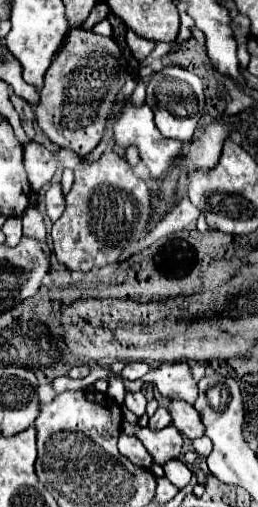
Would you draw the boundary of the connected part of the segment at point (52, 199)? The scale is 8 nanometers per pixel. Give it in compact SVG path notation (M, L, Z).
M54 184L50 186L50 190L46 192L46 214L52 222L56 222L62 212L64 212L66 200L64 200L64 192L62 192L62 184Z

